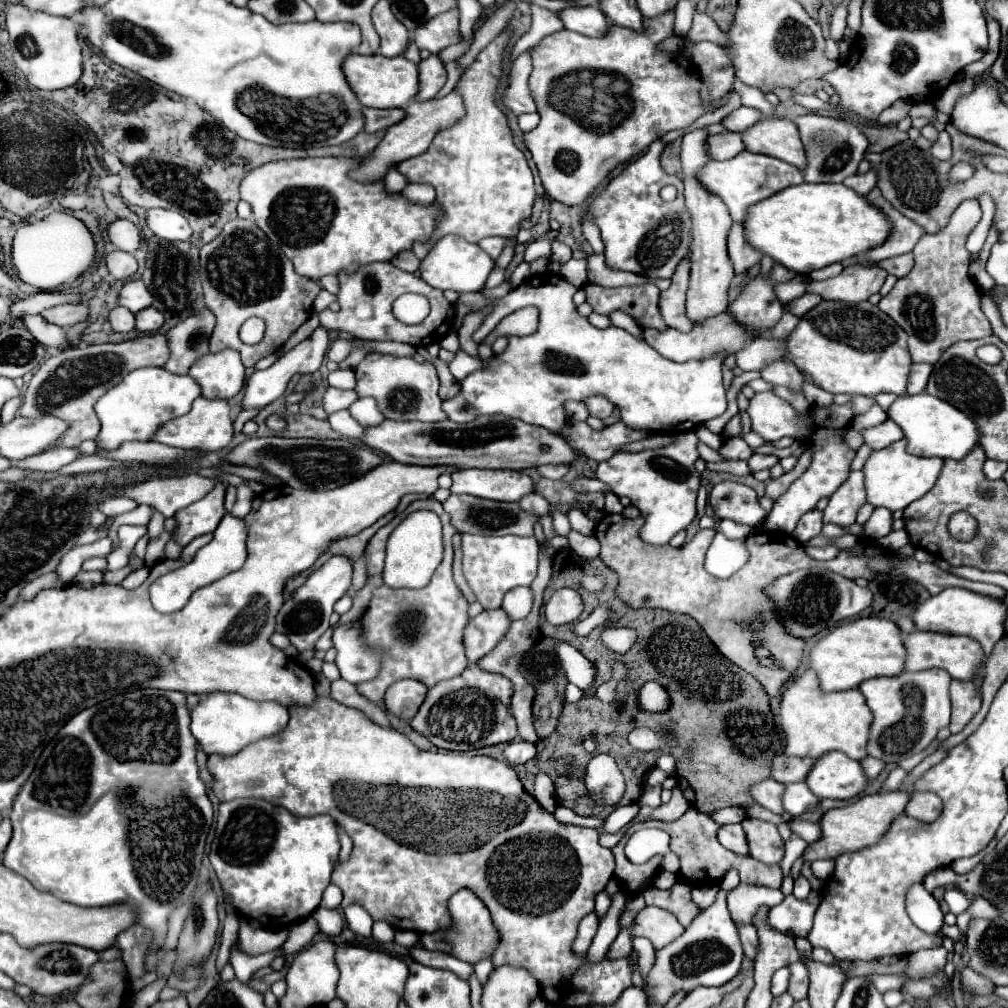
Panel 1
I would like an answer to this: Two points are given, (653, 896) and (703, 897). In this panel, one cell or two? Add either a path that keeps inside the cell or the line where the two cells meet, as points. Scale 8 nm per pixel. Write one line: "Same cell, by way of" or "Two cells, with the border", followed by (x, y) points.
Two cells, with the border (693, 886), (691, 890), (691, 898), (692, 901), (699, 907), (700, 911)

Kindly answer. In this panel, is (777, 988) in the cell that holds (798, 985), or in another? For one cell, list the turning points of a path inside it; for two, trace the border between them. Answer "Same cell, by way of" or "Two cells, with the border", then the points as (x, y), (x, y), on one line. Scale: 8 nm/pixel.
Two cells, with the border (787, 967), (790, 972), (787, 991)

